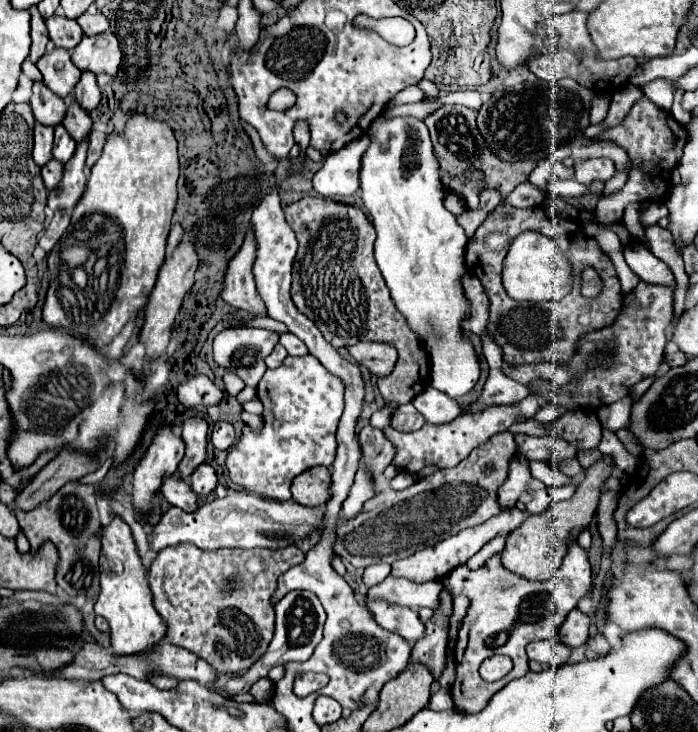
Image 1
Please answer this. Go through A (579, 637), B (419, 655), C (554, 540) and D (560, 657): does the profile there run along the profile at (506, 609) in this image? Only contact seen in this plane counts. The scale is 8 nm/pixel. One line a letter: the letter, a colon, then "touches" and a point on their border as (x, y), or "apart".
A: touches (564, 619)
B: touches (448, 592)
C: touches (534, 579)
D: touches (537, 639)

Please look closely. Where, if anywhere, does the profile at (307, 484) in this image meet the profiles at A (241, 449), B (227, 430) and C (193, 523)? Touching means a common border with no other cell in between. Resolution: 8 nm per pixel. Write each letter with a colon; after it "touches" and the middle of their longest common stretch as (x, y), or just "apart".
A: touches (304, 471)
B: apart
C: touches (305, 505)

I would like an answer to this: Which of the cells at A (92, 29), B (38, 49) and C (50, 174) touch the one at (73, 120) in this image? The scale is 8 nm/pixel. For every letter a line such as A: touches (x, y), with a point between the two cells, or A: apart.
A: apart
B: apart
C: apart

